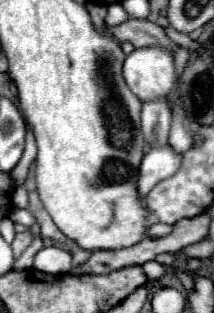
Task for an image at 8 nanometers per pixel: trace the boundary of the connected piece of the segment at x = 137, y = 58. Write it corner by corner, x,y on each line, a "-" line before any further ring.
143,47
135,49
123,65
123,75
129,85
129,89
145,103
145,101
155,101
155,99
165,99
169,105
169,95
177,91
177,71
175,71
175,55
171,49
165,47

